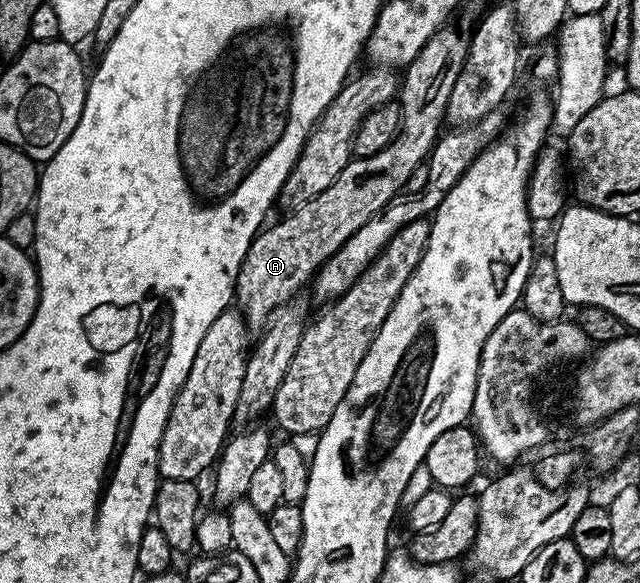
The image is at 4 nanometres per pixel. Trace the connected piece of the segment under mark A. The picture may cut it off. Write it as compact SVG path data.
M455 24L441 26L428 44L420 48L416 60L405 67L400 80L400 105L402 108L402 129L384 149L376 152L376 156L354 158L338 176L314 199L300 207L291 209L287 218L279 220L275 226L267 225L259 230L252 240L248 252L244 256L244 264L240 264L238 284L236 287L236 306L246 319L247 327L258 332L269 323L270 317L282 305L299 293L302 285L309 283L330 257L356 232L363 228L372 217L385 209L393 198L403 193L408 176L416 167L425 163L444 130L448 100L452 96L452 88L456 88L456 80L460 76L460 68L464 68L464 60L470 51L471 35L466 34Z

